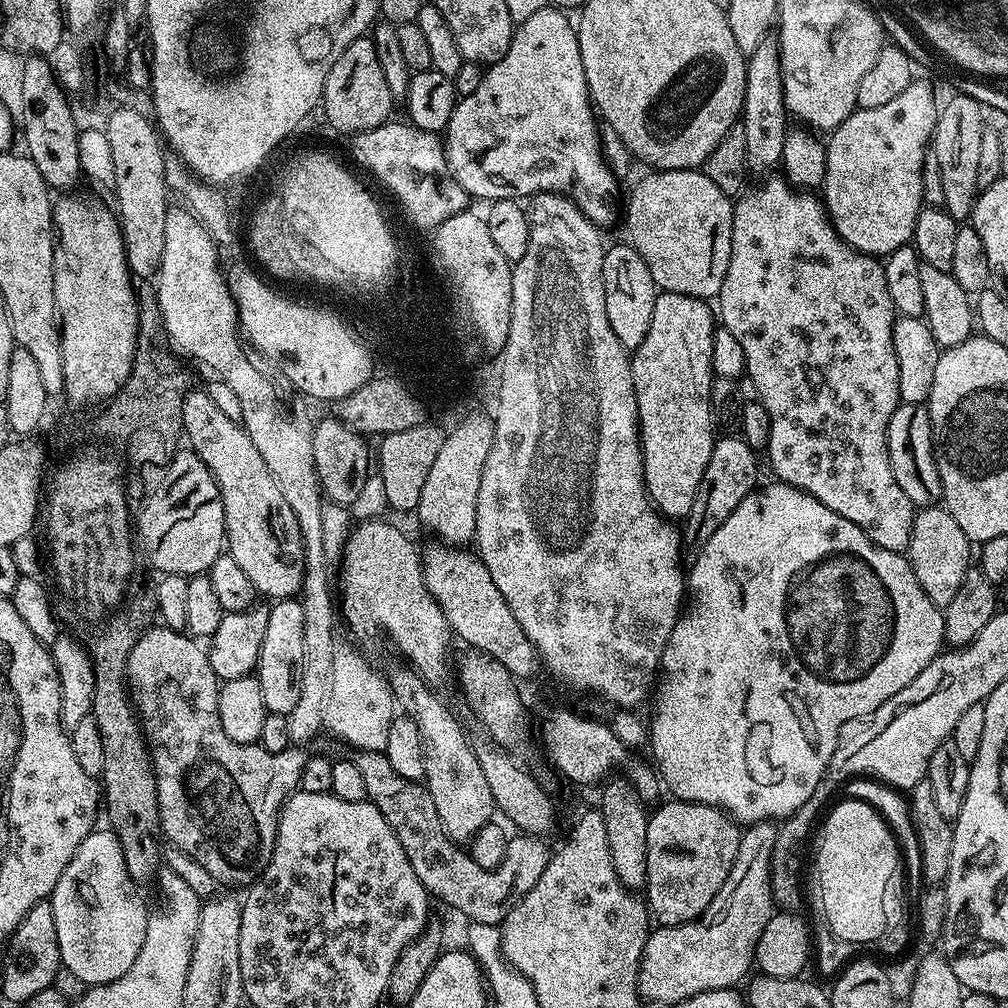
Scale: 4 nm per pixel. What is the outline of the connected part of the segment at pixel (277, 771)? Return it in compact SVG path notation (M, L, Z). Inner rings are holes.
M167 626L159 627L152 628L149 632L148 629L143 631L139 639L136 640L134 650L130 650L126 683L132 697L132 706L136 709L136 715L140 717L140 727L144 729L144 741L148 743L152 753L152 769L156 775L156 785L158 786L160 831L163 839L171 847L178 850L186 850L186 854L190 854L190 858L194 858L194 862L198 862L206 870L206 874L210 874L216 879L217 885L251 885L270 862L272 851L274 850L274 842L276 841L276 827L280 821L280 810L293 789L299 785L300 775L306 766L309 753L300 746L290 746L285 752L271 752L263 748L258 742L255 744L239 744L234 742L234 738L226 738L226 734L222 730L222 722L218 718L218 694L220 693L222 681L214 674L214 666L210 666L210 658L207 651L201 645L199 648L196 645L199 643L191 635L185 634L183 631Z

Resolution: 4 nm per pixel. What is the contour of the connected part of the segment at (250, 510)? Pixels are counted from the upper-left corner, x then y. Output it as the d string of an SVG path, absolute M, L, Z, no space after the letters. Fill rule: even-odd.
M189 389L185 393L182 416L183 433L190 440L191 451L196 453L196 456L212 472L219 487L223 504L227 553L245 571L259 595L263 597L266 595L270 597L266 597L267 599L275 601L297 597L304 584L304 543L301 540L301 531L298 530L297 518L278 489L273 475L266 469L266 462L263 461L262 454L255 449L254 442L250 440L243 425L222 413L205 389Z

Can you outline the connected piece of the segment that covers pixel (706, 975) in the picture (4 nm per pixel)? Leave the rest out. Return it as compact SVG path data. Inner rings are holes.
M764 820L741 831L734 866L730 866L714 902L697 920L649 931L638 981L638 991L645 1001L675 1006L694 994L736 988L739 980L753 971L758 938L762 938L766 922L774 915L772 847L778 832L772 826L772 820Z

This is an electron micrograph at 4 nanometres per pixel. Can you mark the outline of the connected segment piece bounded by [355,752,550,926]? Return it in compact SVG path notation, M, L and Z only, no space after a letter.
M361 752L355 757L355 762L366 778L368 799L378 806L382 818L390 822L394 838L402 842L402 850L406 850L406 858L410 858L410 866L414 874L418 874L418 882L422 882L429 897L438 896L454 911L461 912L465 921L499 926L504 923L508 911L534 890L534 882L542 878L550 855L550 847L544 838L517 835L517 840L506 846L506 854L499 866L478 866L472 855L446 834L438 818L434 798L428 796L423 783L402 778L402 774L390 766L383 752Z

